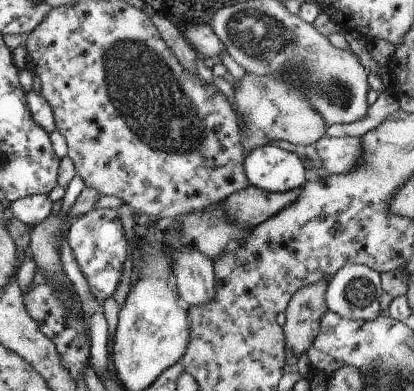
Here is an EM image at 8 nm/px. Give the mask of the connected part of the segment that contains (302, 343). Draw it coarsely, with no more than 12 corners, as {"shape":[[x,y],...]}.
{"shape":[[328,281],[301,287],[289,300],[285,347],[307,353],[328,310]]}

